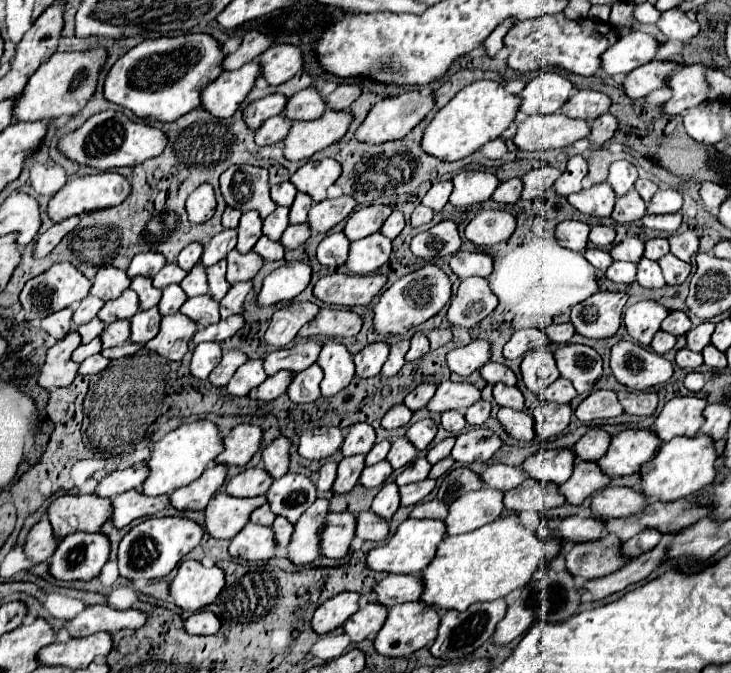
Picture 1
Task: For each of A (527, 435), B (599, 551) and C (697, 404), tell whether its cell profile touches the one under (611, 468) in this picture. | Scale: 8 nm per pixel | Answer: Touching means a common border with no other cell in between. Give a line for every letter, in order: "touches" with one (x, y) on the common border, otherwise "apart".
A: apart
B: apart
C: touches (656, 435)

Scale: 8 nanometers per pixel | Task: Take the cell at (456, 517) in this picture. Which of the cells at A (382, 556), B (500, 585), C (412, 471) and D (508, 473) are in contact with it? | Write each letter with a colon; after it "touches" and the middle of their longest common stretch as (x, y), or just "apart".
A: touches (444, 528)
B: touches (475, 529)
C: apart
D: touches (493, 488)

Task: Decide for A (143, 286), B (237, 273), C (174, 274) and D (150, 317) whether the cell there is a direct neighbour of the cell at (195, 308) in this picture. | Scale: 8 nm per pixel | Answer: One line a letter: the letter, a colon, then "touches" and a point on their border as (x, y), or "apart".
A: apart
B: apart
C: apart
D: apart

